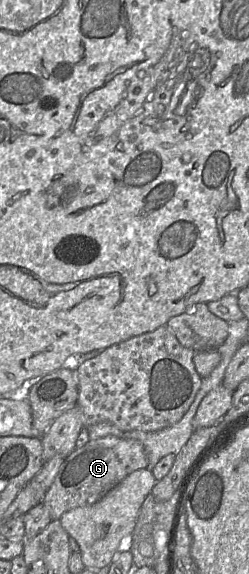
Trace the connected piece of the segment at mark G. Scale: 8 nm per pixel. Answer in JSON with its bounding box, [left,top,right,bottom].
[43,435,148,520]

